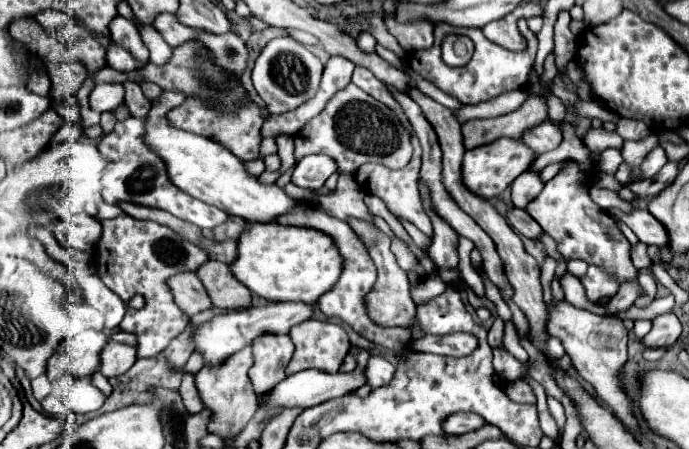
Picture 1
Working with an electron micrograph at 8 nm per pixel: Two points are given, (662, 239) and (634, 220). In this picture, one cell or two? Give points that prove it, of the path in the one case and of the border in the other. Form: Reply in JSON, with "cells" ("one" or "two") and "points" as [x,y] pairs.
{"cells":"one","points":[[654,239]]}

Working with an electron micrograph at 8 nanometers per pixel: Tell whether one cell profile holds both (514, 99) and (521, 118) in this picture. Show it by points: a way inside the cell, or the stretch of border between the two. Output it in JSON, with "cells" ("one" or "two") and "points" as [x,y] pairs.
{"cells":"two","points":[[461,125],[472,121],[472,119],[490,119],[490,117],[500,117],[500,115],[512,113],[512,111],[519,109],[529,96]]}

